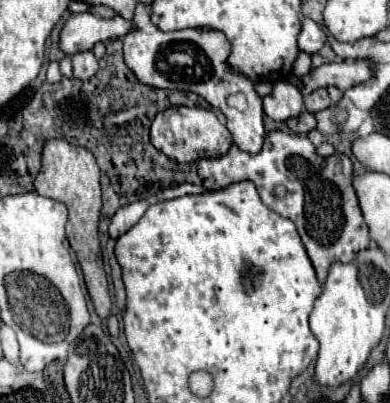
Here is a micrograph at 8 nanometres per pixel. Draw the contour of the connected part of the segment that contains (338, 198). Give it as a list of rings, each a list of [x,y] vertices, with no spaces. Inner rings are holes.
[[[273,130],[267,132],[263,148],[257,154],[243,152],[237,144],[233,144],[225,156],[201,158],[197,162],[197,170],[203,180],[203,186],[209,190],[225,188],[239,180],[251,180],[257,186],[261,200],[271,210],[295,222],[305,250],[317,270],[319,282],[325,282],[329,266],[333,262],[351,262],[361,248],[367,248],[371,244],[369,228],[363,220],[357,194],[351,186],[351,158],[347,158],[345,154],[321,158],[315,154],[315,146],[304,135],[291,136],[289,132]],[[283,196],[293,202],[299,202],[299,208],[283,208]]]

